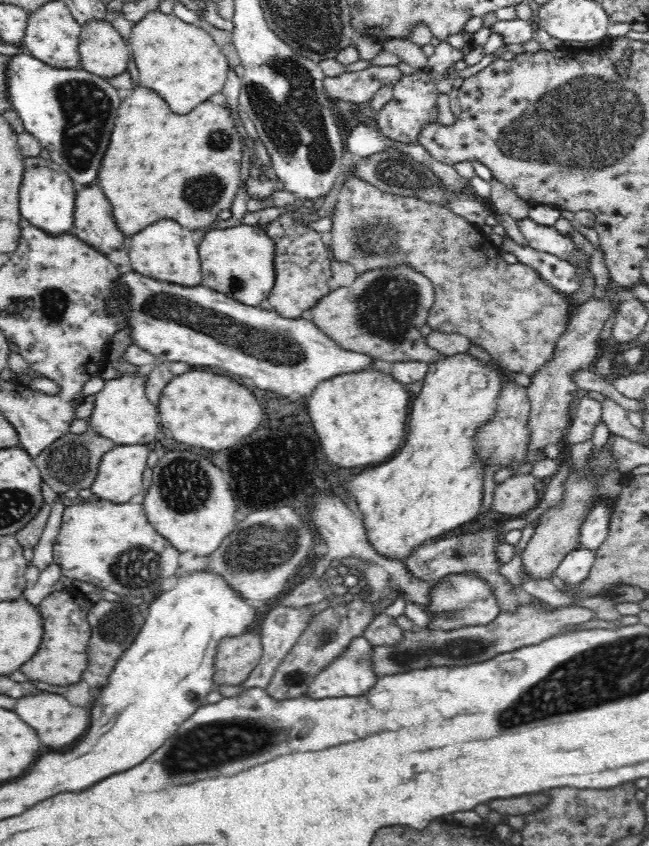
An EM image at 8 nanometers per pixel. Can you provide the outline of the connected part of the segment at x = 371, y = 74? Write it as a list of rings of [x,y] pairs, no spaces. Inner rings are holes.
[[[396,66],[371,67],[361,71],[344,71],[340,76],[324,78],[324,91],[332,102],[348,101],[360,105],[372,100],[372,96],[382,88],[396,84],[403,72]]]

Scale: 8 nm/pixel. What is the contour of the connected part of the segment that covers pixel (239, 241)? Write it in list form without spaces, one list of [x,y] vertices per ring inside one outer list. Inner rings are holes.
[[[241,224],[228,229],[212,229],[203,236],[199,246],[203,284],[242,304],[260,307],[276,280],[275,253],[273,240],[262,227]]]

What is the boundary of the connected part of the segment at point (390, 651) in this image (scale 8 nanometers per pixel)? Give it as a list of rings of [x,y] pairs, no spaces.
[[[534,604],[522,606],[518,611],[511,614],[511,612],[501,611],[501,614],[494,620],[494,622],[485,626],[468,626],[452,631],[442,631],[436,629],[414,629],[402,634],[402,640],[394,646],[373,646],[371,651],[371,660],[373,660],[373,668],[376,675],[395,675],[403,672],[410,672],[424,668],[436,668],[442,666],[465,666],[468,664],[478,664],[481,661],[491,660],[500,654],[506,652],[513,652],[525,646],[532,646],[540,644],[542,640],[548,640],[550,637],[559,636],[561,633],[570,633],[572,628],[578,627],[583,623],[596,618],[595,612],[582,606],[564,606],[564,608],[554,608],[551,610],[544,610],[542,606],[535,606]]]

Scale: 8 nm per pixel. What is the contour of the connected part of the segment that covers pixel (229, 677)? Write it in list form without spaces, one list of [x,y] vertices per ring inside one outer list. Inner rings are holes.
[[[244,633],[222,639],[217,648],[212,674],[214,686],[243,683],[258,666],[262,654],[262,641],[258,634]]]

